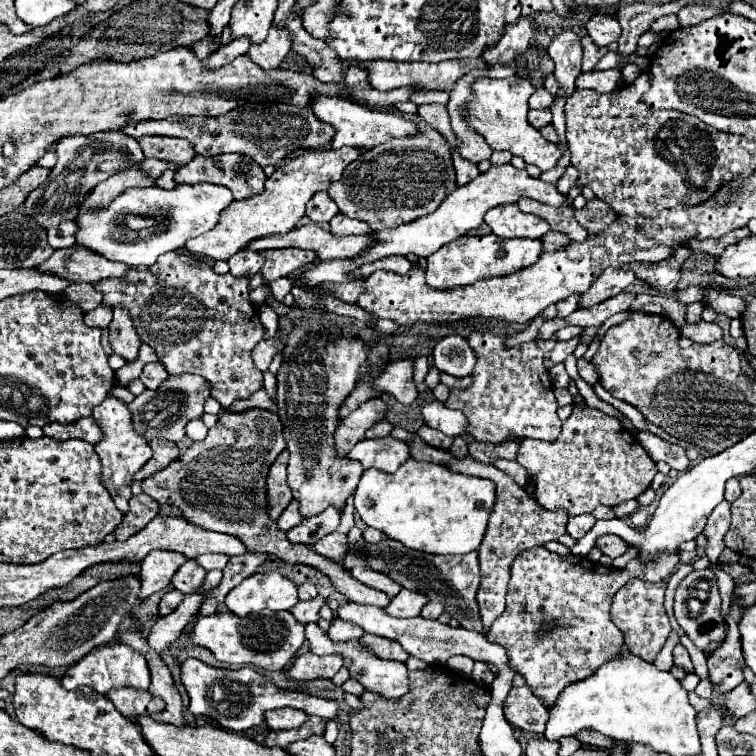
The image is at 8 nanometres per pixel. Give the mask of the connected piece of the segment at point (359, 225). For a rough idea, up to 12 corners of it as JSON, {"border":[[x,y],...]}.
{"border":[[337,214],[329,224],[333,234],[367,234],[367,222]]}

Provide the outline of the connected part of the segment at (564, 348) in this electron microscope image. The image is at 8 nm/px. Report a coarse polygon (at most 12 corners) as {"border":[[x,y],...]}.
{"border":[[581,338],[557,342],[545,356],[545,366],[563,362],[577,348]]}

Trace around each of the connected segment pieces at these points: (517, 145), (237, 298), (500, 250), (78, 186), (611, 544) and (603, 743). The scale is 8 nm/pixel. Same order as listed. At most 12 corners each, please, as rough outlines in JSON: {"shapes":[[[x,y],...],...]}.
{"shapes":[[[479,78],[467,106],[493,150],[541,172],[561,158],[527,120],[533,84]],[[169,252],[97,282],[169,374],[263,386],[249,278]],[[461,236],[427,258],[433,288],[537,262],[539,238]],[[121,132],[65,136],[57,164],[21,212],[49,230],[75,220],[79,202],[113,172],[99,170],[125,150]],[[601,536],[597,546],[611,558],[629,550],[629,544],[617,536]],[[585,732],[579,738],[583,744],[611,750],[613,738]]]}

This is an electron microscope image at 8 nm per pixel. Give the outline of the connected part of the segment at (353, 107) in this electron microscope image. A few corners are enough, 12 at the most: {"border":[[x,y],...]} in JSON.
{"border":[[315,96],[335,128],[331,148],[363,148],[419,134],[417,122],[345,98]]}

